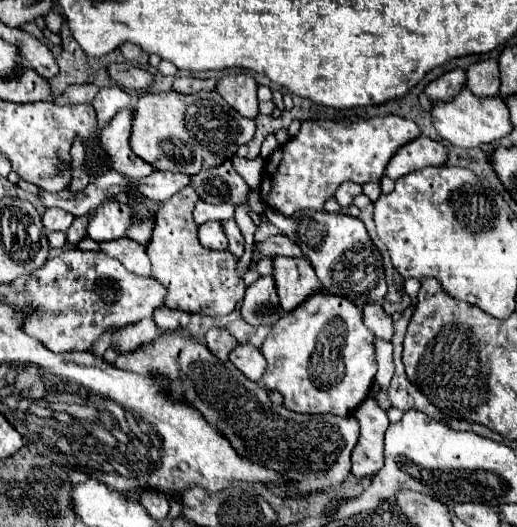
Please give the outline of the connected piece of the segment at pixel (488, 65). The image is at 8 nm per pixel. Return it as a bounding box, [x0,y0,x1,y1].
[466,60,500,96]

